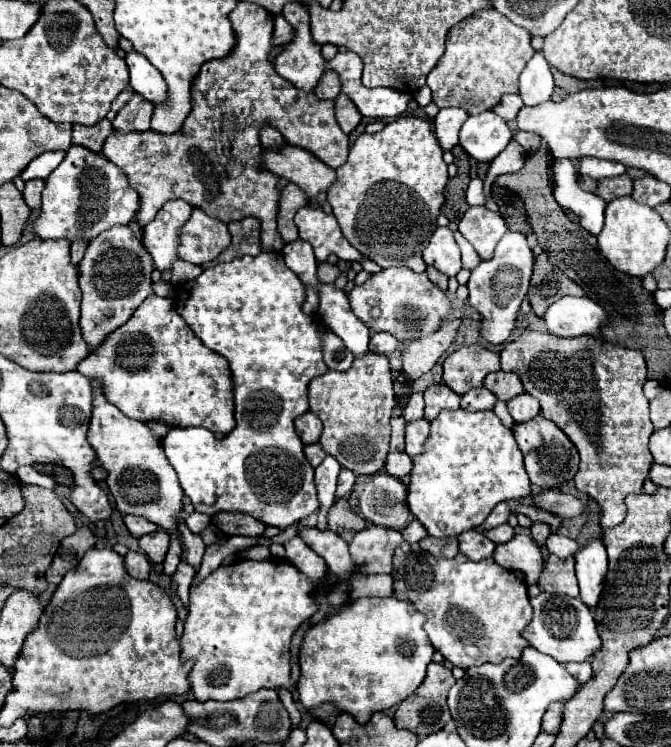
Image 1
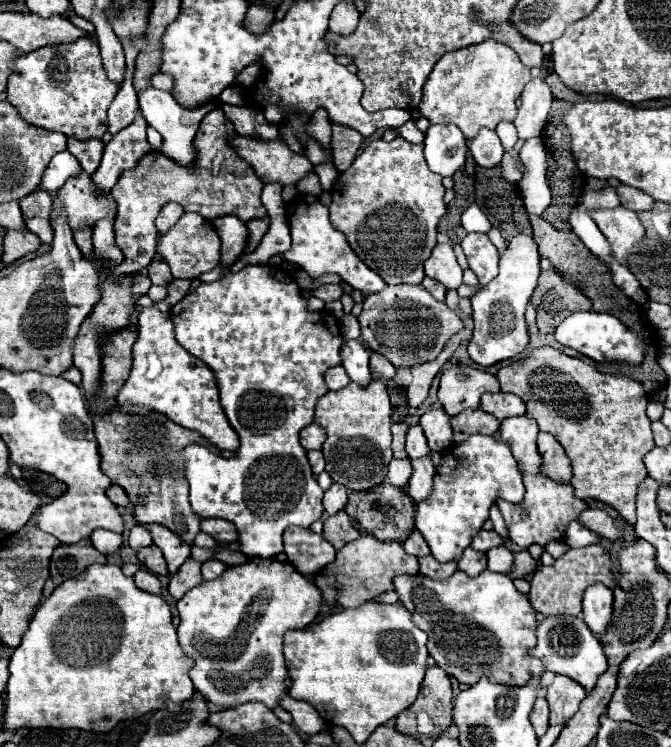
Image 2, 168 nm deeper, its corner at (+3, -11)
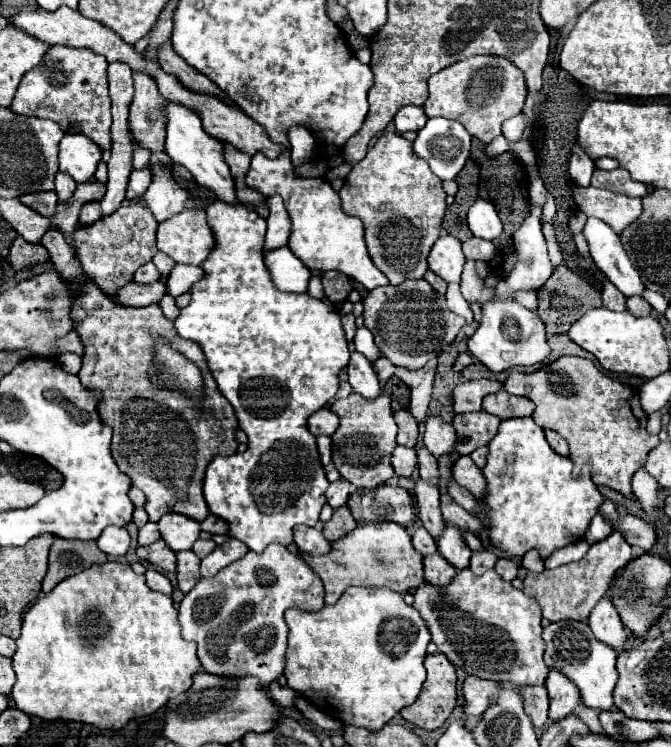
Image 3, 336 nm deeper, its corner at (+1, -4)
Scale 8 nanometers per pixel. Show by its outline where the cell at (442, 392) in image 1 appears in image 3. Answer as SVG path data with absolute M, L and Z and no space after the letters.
M431 415L425 421L423 443L435 457L439 457L443 453L451 453L451 449L455 445L455 429L453 429L453 425L445 423L439 415Z

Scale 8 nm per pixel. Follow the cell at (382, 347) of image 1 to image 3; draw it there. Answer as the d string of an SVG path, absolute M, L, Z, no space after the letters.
M379 357L375 363L373 363L373 369L377 373L377 377L381 379L381 383L385 383L389 377L393 377L395 373L395 365L387 361L387 357Z

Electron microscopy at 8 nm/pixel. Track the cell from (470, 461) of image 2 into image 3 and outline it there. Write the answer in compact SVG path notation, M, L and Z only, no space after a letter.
M445 523L443 533L437 539L437 551L455 567L455 569L465 569L469 565L471 549L467 547L463 539L463 531L457 525Z

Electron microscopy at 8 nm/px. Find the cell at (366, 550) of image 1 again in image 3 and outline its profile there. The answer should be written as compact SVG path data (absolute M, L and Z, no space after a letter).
M363 523L347 537L333 541L331 551L321 557L303 557L325 585L325 603L333 605L347 587L389 587L405 593L419 587L423 579L423 555L411 545L405 527L397 523Z

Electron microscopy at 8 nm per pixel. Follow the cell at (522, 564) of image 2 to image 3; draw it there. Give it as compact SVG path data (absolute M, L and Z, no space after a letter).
M499 559L497 565L495 565L495 571L497 571L505 581L513 581L513 579L517 577L517 569L519 569L519 565L517 565L517 561L513 561L513 559Z

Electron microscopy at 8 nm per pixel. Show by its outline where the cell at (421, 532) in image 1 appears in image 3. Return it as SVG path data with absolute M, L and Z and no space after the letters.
M419 527L415 533L413 533L413 547L421 553L421 555L431 555L433 551L437 551L437 543L435 539L427 533L427 529Z

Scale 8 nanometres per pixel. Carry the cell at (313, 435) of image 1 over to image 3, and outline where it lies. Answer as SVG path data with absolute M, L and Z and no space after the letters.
M327 407L319 409L309 417L309 431L319 437L319 435L333 435L335 429L339 427L339 417L331 413Z

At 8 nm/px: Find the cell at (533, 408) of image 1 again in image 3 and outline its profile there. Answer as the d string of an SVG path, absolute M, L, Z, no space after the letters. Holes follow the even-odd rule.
M513 417L501 421L499 433L489 443L489 455L487 455L487 465L483 467L483 475L487 479L491 543L503 549L505 553L509 553L509 557L513 559L521 559L529 549L537 549L539 555L545 559L553 549L581 541L589 527L589 521L603 503L603 495L597 491L597 487L589 477L589 467L581 477L573 477L571 459L557 455L549 447L543 429L531 417ZM507 455L515 457L511 469L505 469Z

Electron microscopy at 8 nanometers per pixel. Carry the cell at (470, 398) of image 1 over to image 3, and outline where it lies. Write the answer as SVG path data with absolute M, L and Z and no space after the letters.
M487 411L457 413L453 417L453 427L457 431L455 451L459 455L469 455L477 447L487 445L497 435L499 423L501 421L495 415L489 415Z

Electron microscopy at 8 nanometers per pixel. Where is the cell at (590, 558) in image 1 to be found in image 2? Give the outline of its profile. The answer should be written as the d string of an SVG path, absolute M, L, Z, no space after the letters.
M603 584L589 586L583 598L583 620L593 634L601 636L601 632L609 628L611 612L613 612L613 592Z

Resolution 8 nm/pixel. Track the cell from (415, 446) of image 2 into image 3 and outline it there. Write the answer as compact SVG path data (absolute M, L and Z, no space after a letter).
M419 445L417 449L417 459L419 459L419 473L421 473L421 479L437 485L437 477L439 477L439 471L437 471L437 459L429 453L429 449L425 445Z

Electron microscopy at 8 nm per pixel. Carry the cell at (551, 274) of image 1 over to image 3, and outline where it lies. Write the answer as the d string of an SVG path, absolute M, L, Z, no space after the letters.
M565 265L555 267L553 275L545 281L545 285L537 289L537 295L539 295L537 315L545 323L547 333L553 333L553 335L555 333L567 333L569 325L573 321L577 321L577 317L585 315L589 309L601 307L601 293L597 289L593 289L583 277L579 277L577 273L567 269Z

